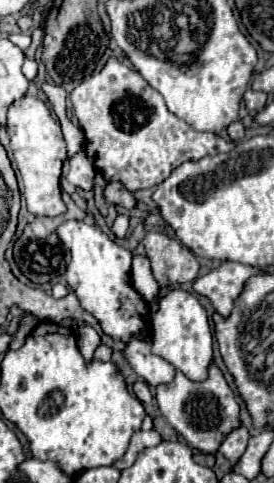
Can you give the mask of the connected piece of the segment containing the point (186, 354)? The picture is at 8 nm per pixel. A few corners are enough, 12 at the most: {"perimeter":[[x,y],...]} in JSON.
{"perimeter":[[171,290],[151,316],[153,354],[207,380],[213,336],[193,294]]}

